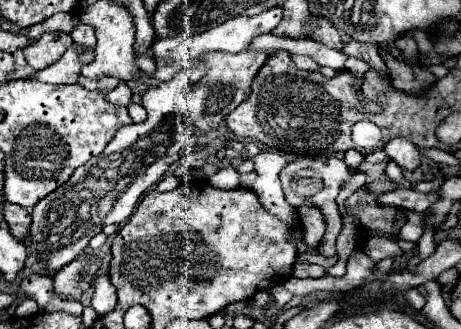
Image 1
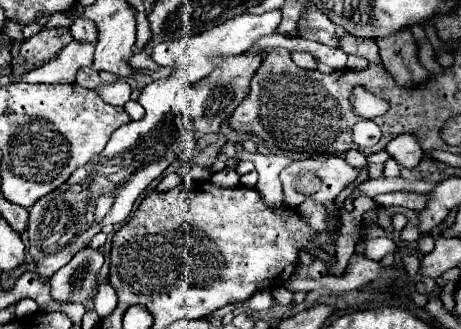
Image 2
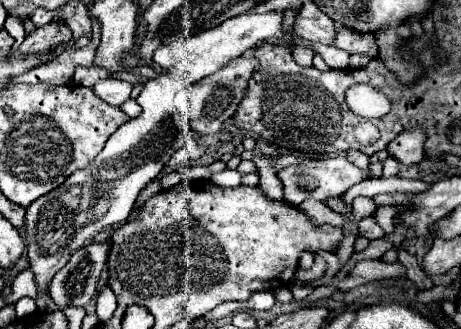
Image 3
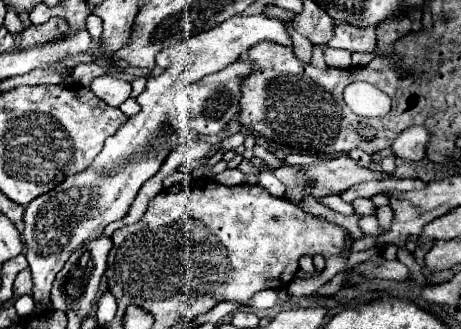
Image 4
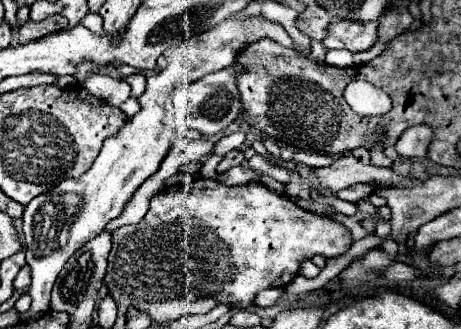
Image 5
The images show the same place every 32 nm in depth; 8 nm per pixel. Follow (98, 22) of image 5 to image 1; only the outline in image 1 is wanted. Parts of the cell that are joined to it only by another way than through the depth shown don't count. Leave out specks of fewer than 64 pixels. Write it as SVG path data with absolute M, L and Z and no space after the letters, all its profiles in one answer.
M72 44L54 64L44 70L36 70L28 76L32 82L48 82L48 84L77 84L82 66L94 60L91 50L81 50L81 47Z

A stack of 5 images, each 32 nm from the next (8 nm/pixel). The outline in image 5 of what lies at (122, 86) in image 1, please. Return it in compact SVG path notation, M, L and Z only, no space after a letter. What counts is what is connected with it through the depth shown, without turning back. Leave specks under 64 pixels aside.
M90 74L80 82L80 86L92 96L106 100L110 106L120 106L130 96L130 86L124 80L112 76Z

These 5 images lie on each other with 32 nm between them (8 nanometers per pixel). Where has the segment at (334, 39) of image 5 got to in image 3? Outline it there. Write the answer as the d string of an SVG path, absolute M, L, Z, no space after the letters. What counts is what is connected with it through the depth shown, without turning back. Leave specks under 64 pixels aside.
M340 28L336 32L336 38L332 42L334 48L342 48L348 54L368 54L372 58L378 56L376 48L376 36L374 32L356 32L352 28Z

